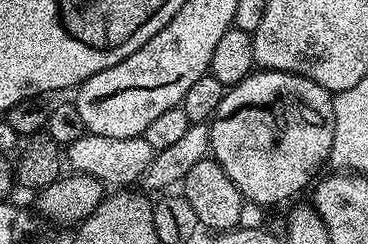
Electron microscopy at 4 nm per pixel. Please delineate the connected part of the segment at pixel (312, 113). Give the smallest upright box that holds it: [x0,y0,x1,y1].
[209,69,335,205]

